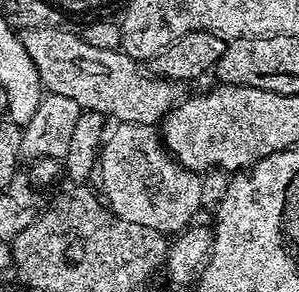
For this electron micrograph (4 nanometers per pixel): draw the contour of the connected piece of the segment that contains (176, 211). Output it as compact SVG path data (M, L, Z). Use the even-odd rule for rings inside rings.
M116 123L103 141L97 165L97 180L103 183L102 195L106 207L125 222L137 222L137 226L149 226L164 234L179 234L196 219L199 207L203 204L203 184L200 173L184 168L166 148L160 133L149 124Z

